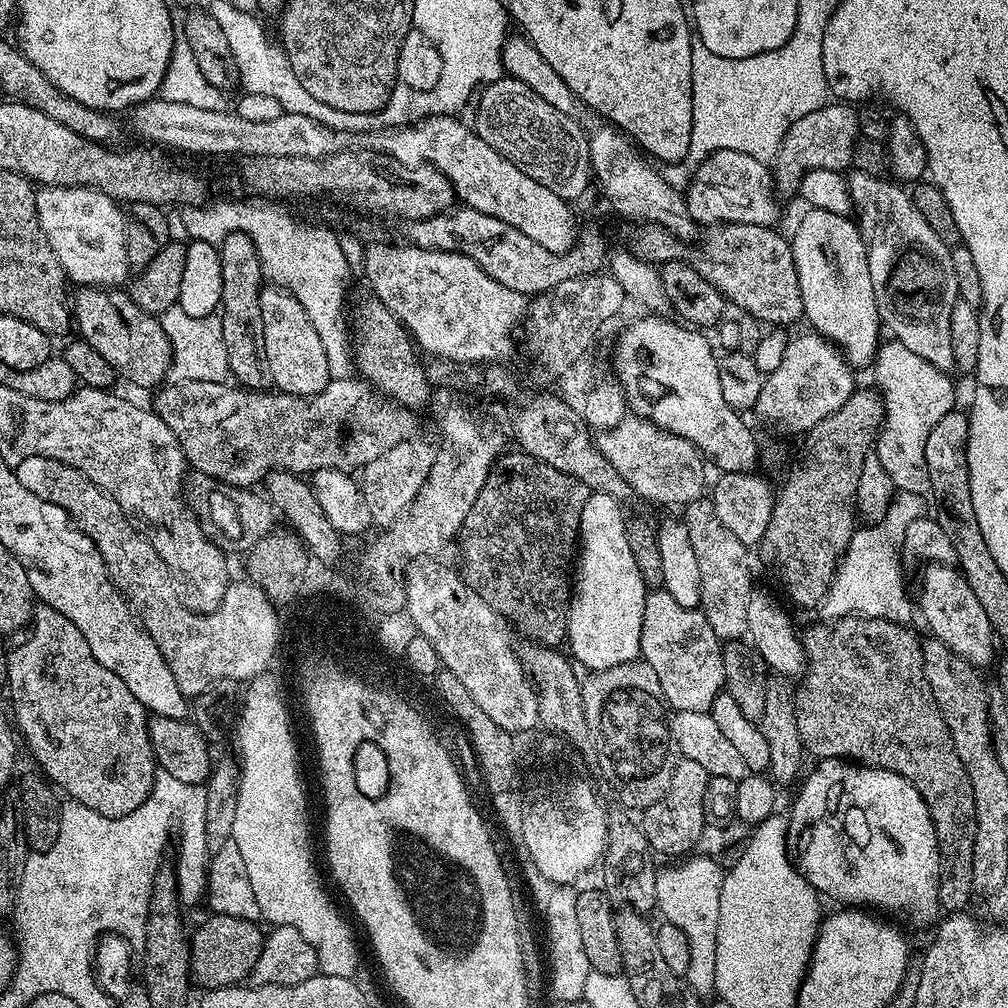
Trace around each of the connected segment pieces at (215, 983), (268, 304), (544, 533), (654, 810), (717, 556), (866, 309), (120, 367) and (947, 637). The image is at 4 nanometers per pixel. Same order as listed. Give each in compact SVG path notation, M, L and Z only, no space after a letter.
M209 915L209 920L204 920L200 924L200 929L197 932L193 931L190 936L190 976L193 981L196 980L201 984L201 989L211 990L214 988L230 988L239 985L241 982L247 981L251 977L254 970L254 962L258 962L258 954L262 954L262 946L264 945L265 929L260 929L261 926L257 921L247 920L246 918L230 918L229 916Z
M275 286L261 289L259 302L262 307L263 337L265 339L267 366L271 372L273 385L283 395L297 395L311 398L324 391L324 387L331 380L326 354L323 351L322 340L315 333L314 326L310 323L309 315L303 310L302 304L296 298Z
M532 467L536 468L493 468L460 528L460 573L472 592L528 634L531 641L558 648L567 641L571 574L581 524L578 514L585 504L552 504L544 496L544 476L552 476L552 468Z
M683 758L675 761L668 792L661 800L642 812L642 827L648 839L649 849L653 853L661 852L664 856L674 856L670 858L684 858L697 847L699 835L705 826L702 797L706 794L708 778L708 772L702 770L698 762L690 762Z
M701 498L693 500L683 509L682 519L690 534L690 546L694 546L694 555L698 558L698 571L702 577L702 598L700 599L700 611L704 613L706 622L710 622L710 630L721 642L740 642L748 636L748 619L746 610L750 606L750 598L754 595L752 588L752 568L748 565L749 545L738 542L734 534L718 518L711 499Z
M808 208L801 218L796 233L791 233L790 243L794 254L794 266L798 270L798 290L802 294L803 319L809 320L811 331L820 333L839 348L848 363L871 365L876 349L882 343L882 325L874 298L874 282L870 282L870 266L866 258L866 246L857 221L848 216L830 214L830 210Z
M80 286L70 300L74 328L79 339L84 340L121 377L140 388L152 388L165 383L172 368L172 343L166 330L155 315L139 308L124 290L109 290L99 286Z
M942 562L929 563L922 574L920 594L916 596L918 612L920 612L935 639L950 647L964 661L970 661L975 668L984 670L991 667L998 653L998 641L990 626L986 610L979 604L974 590L966 582L959 569Z

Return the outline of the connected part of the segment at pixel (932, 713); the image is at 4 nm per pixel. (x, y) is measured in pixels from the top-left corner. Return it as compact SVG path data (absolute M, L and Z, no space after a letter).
M842 616L833 619L828 624L816 624L813 628L803 629L802 643L804 645L804 658L806 667L799 681L800 689L794 692L798 732L801 734L801 742L805 753L809 757L816 756L820 760L846 760L855 762L869 768L885 768L902 778L906 778L916 787L918 794L926 802L930 810L930 816L934 822L934 830L938 838L938 850L940 851L940 885L938 886L938 898L940 907L945 913L963 912L973 899L972 894L972 859L974 858L974 834L976 833L976 815L974 814L974 790L970 786L970 778L964 769L962 758L958 756L958 750L954 748L954 738L946 726L946 718L938 710L934 702L934 694L926 682L924 662L922 660L922 640L916 637L908 629L909 625L895 620L870 620L866 616Z

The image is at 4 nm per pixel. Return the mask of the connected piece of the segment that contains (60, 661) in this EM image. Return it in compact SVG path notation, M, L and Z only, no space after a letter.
M40 604L32 613L32 622L24 638L25 640L13 652L7 653L8 682L6 691L12 695L10 712L14 717L15 727L22 737L23 747L25 744L29 754L36 759L37 765L35 764L35 767L65 797L77 800L82 806L86 806L106 818L118 818L130 814L130 810L138 810L138 806L142 806L142 802L150 794L152 783L158 771L156 755L152 749L150 734L148 733L148 721L150 719L148 709L142 706L142 702L138 702L138 698L134 698L134 694L130 694L126 682L122 682L122 678L118 678L118 674L114 674L114 670L106 670L106 666L102 666L102 662L98 662L98 658L94 658L90 646L86 646L86 638L82 638L82 630L78 630L78 626L74 626L74 622L70 622L70 618L66 618L66 614L58 614L58 610L54 610L48 604Z

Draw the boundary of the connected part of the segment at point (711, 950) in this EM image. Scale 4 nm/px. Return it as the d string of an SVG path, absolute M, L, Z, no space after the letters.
M696 854L672 866L661 867L656 873L655 894L657 909L667 923L678 926L691 946L689 969L684 977L687 987L701 996L713 992L719 979L716 963L716 929L725 869L715 857Z

